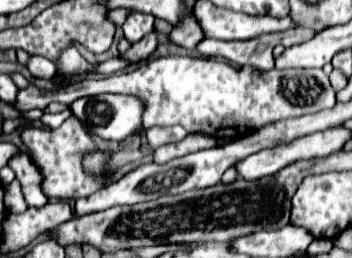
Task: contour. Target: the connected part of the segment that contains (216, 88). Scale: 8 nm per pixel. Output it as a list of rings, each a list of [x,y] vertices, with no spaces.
[[[175,55],[145,61],[135,71],[115,73],[101,81],[81,79],[63,85],[57,91],[43,91],[35,85],[27,85],[17,95],[17,107],[21,111],[45,109],[53,101],[71,105],[71,101],[77,101],[79,97],[97,93],[141,97],[141,101],[145,101],[145,117],[141,117],[145,129],[155,125],[181,125],[187,133],[201,133],[215,139],[237,139],[267,123],[317,113],[335,105],[335,91],[323,69],[261,71],[249,65],[237,69],[223,61]]]

